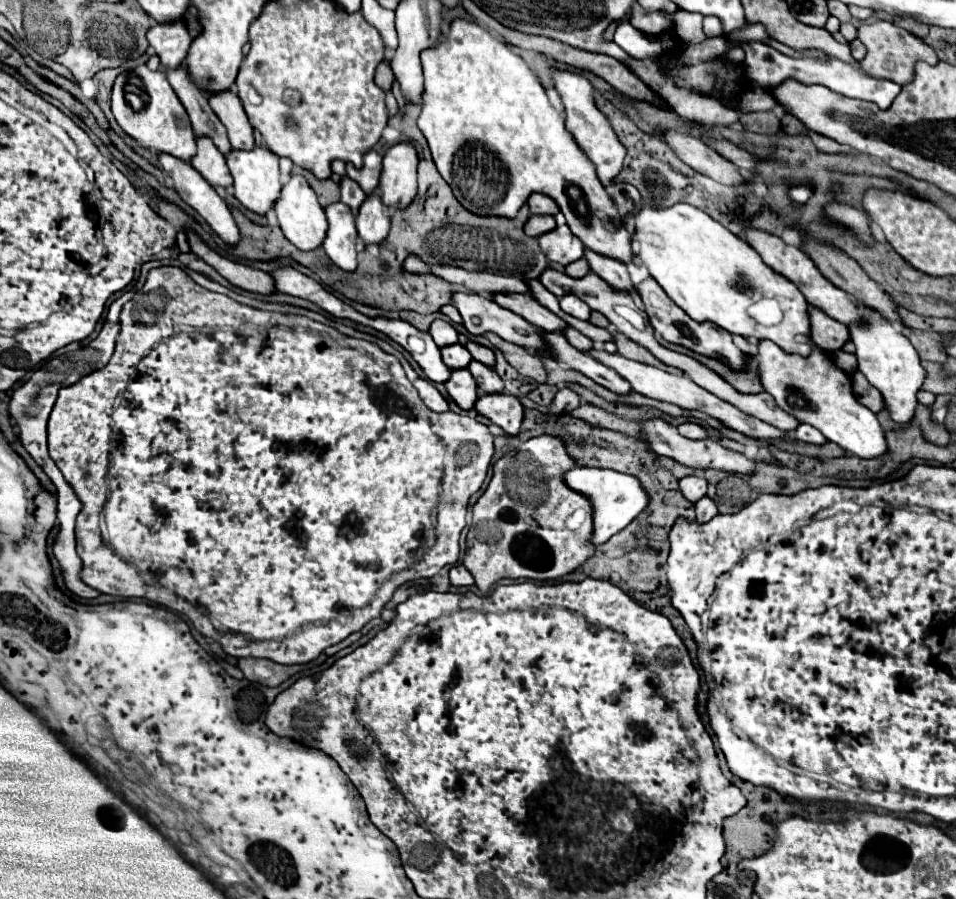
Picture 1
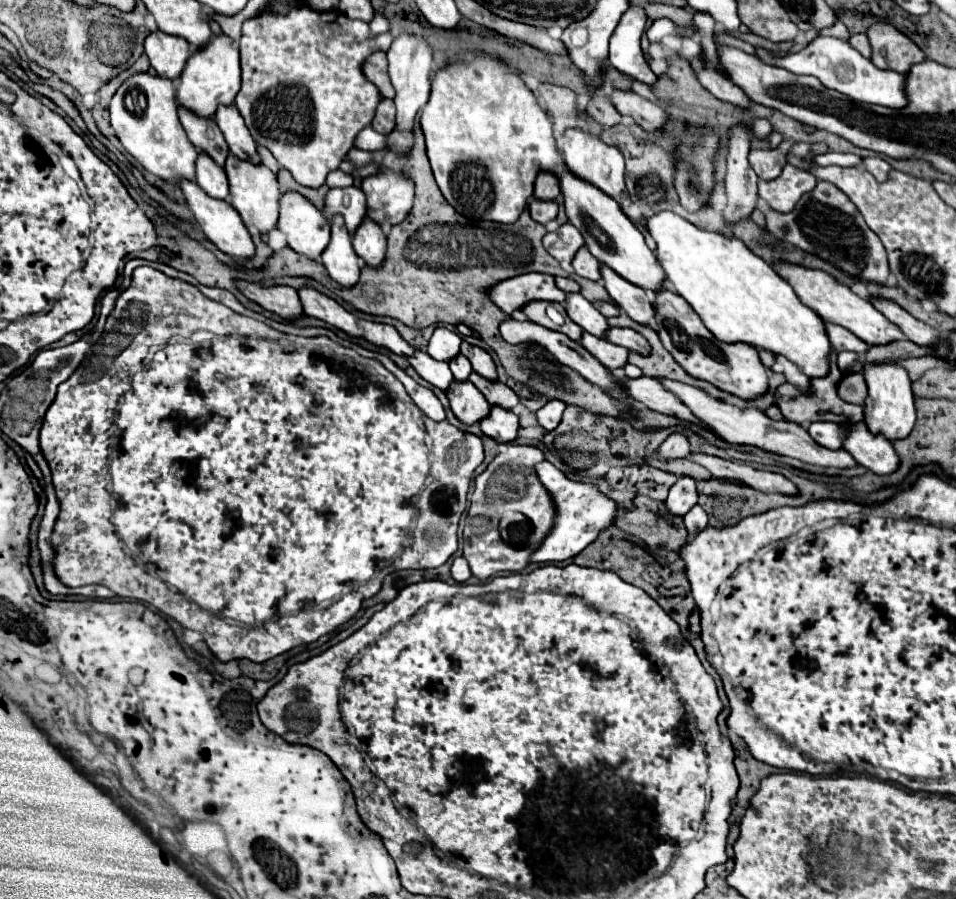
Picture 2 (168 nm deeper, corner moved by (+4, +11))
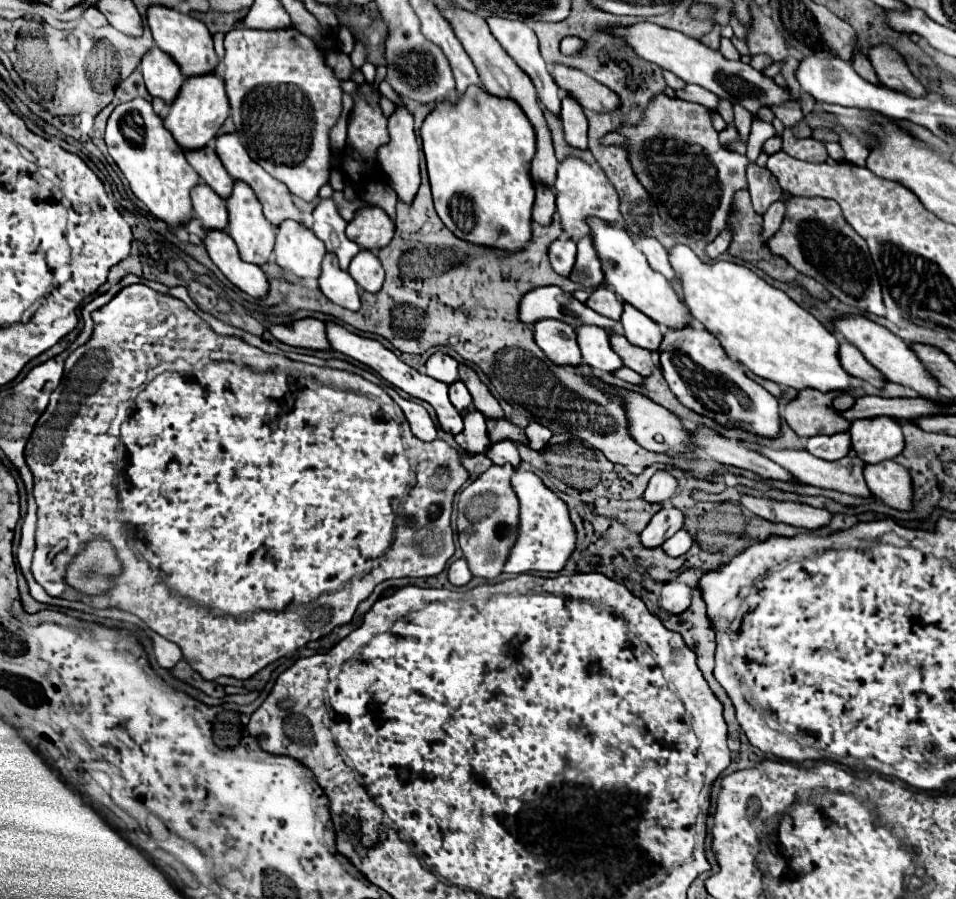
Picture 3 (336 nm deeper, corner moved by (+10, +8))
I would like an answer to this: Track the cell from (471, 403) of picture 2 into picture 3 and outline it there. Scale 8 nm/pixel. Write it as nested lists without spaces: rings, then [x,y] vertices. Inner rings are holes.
[[[473,407],[467,409],[467,417],[463,417],[463,425],[465,425],[463,431],[455,435],[457,445],[469,453],[485,453],[489,445],[489,437],[487,437],[487,425],[483,413],[479,415],[479,411],[475,411]]]

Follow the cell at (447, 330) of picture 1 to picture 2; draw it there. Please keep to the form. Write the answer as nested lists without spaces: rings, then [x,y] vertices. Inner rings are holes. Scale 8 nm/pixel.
[[[443,326],[435,328],[429,346],[427,346],[427,354],[439,362],[451,362],[453,358],[459,356],[459,346],[461,346],[461,336],[457,332],[451,332]]]

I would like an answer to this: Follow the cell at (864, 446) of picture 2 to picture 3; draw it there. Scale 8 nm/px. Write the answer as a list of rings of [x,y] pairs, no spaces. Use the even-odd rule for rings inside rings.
[[[893,459],[875,463],[875,465],[863,465],[863,475],[867,481],[867,487],[871,493],[881,499],[885,505],[907,511],[913,501],[911,493],[911,477],[909,471],[903,469],[903,465],[895,463]]]

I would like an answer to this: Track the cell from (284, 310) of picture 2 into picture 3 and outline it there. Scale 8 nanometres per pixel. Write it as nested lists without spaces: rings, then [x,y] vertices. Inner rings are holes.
[[[305,317],[297,319],[291,325],[273,325],[267,321],[267,329],[271,335],[287,345],[305,347],[305,349],[329,349],[329,341],[325,337],[325,325],[319,319]]]

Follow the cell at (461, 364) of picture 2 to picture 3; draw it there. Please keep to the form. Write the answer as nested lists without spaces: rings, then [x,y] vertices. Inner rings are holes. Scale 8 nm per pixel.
[[[455,381],[455,385],[449,385],[449,399],[459,413],[463,413],[467,407],[473,405],[471,393],[467,393],[467,387],[463,385],[463,381]]]

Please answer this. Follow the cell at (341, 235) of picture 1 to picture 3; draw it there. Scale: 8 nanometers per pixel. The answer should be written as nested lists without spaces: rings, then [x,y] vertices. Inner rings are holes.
[[[327,253],[323,257],[323,265],[321,265],[321,275],[319,275],[319,287],[325,293],[325,297],[329,297],[333,303],[357,311],[361,301],[359,301],[359,285],[355,283],[355,279],[339,269],[339,263],[335,261],[333,253]]]

